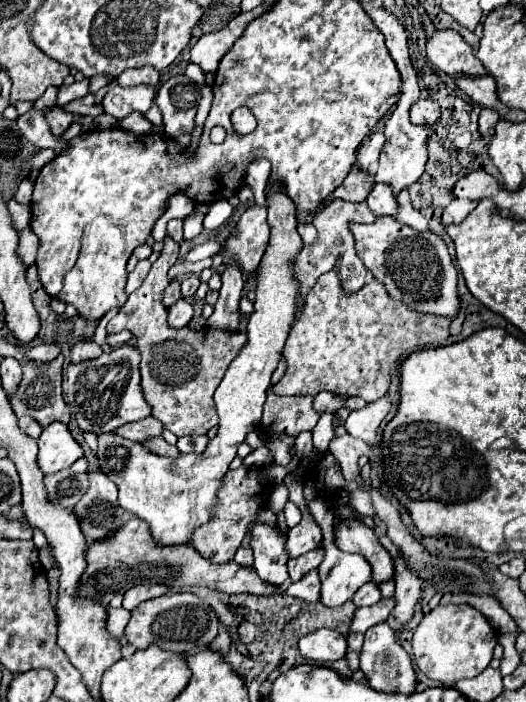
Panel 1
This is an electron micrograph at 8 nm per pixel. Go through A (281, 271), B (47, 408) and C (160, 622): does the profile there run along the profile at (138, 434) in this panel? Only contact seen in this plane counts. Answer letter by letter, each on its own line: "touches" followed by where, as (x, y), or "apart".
A: touches (127, 438)
B: apart
C: apart

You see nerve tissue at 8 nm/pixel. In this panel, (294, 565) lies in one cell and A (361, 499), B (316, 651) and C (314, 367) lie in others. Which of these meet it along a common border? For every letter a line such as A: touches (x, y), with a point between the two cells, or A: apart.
A: apart
B: apart
C: apart

